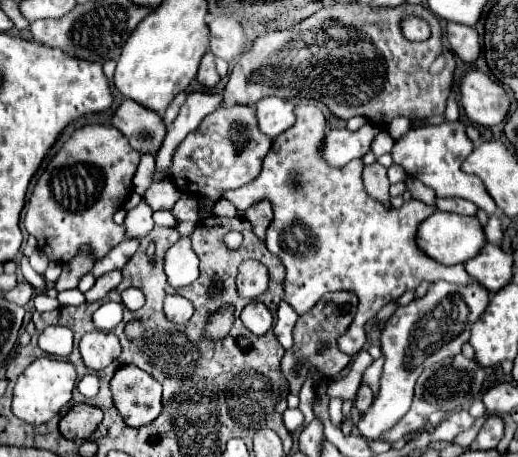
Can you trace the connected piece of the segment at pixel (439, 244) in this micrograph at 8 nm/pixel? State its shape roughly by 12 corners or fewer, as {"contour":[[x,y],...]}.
{"contour":[[435,210],[419,248],[441,264],[463,264],[487,244],[477,218]]}

